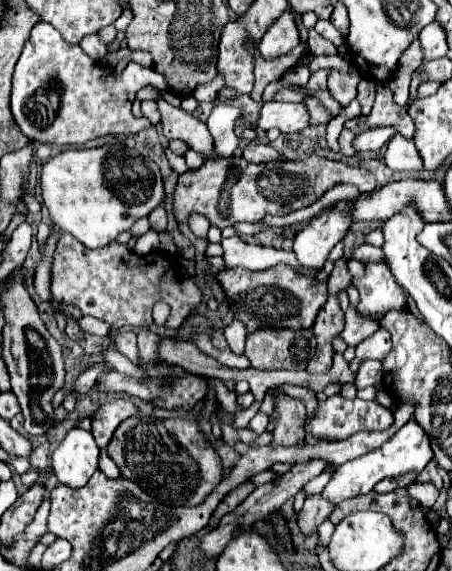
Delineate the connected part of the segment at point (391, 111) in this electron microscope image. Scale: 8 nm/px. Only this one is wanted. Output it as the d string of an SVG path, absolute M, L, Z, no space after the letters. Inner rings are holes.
M380 82L376 86L376 102L374 102L372 112L368 116L358 116L358 118L348 120L346 128L352 134L362 134L366 130L374 130L382 126L392 126L406 140L414 140L416 128L414 128L412 118L408 116L408 108L396 106L396 102L392 100L392 90Z

